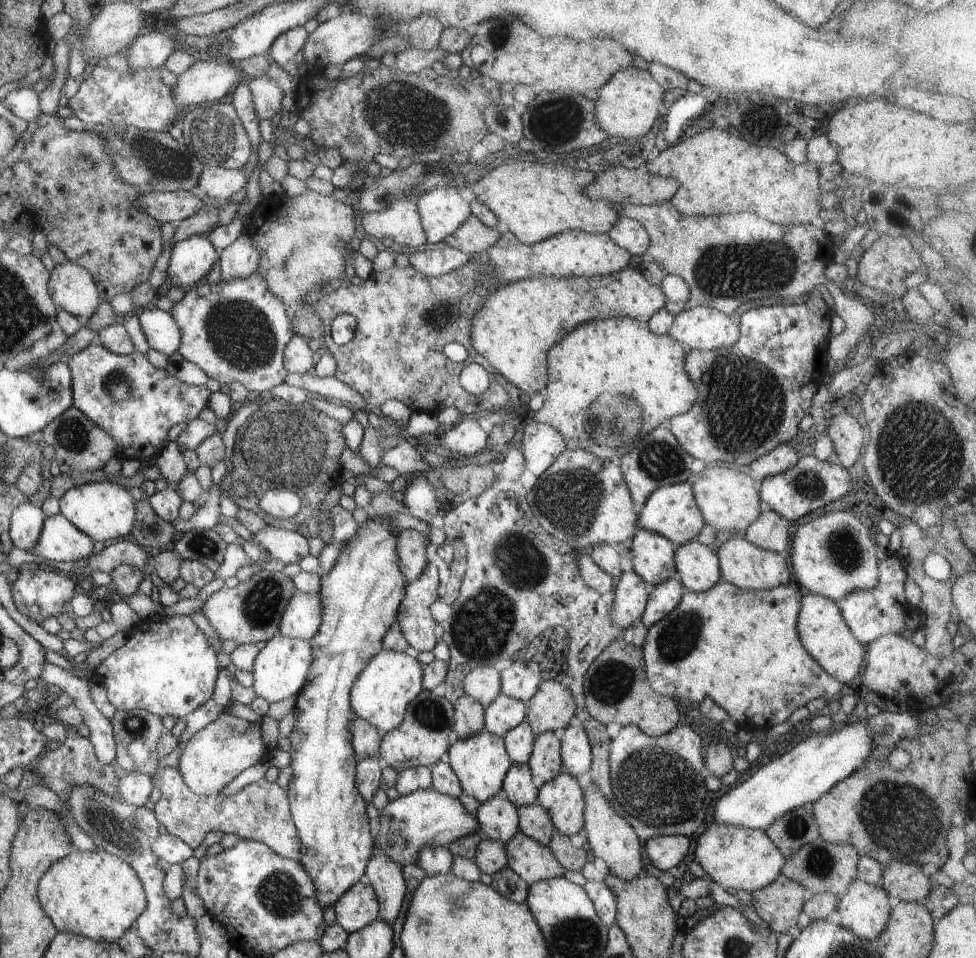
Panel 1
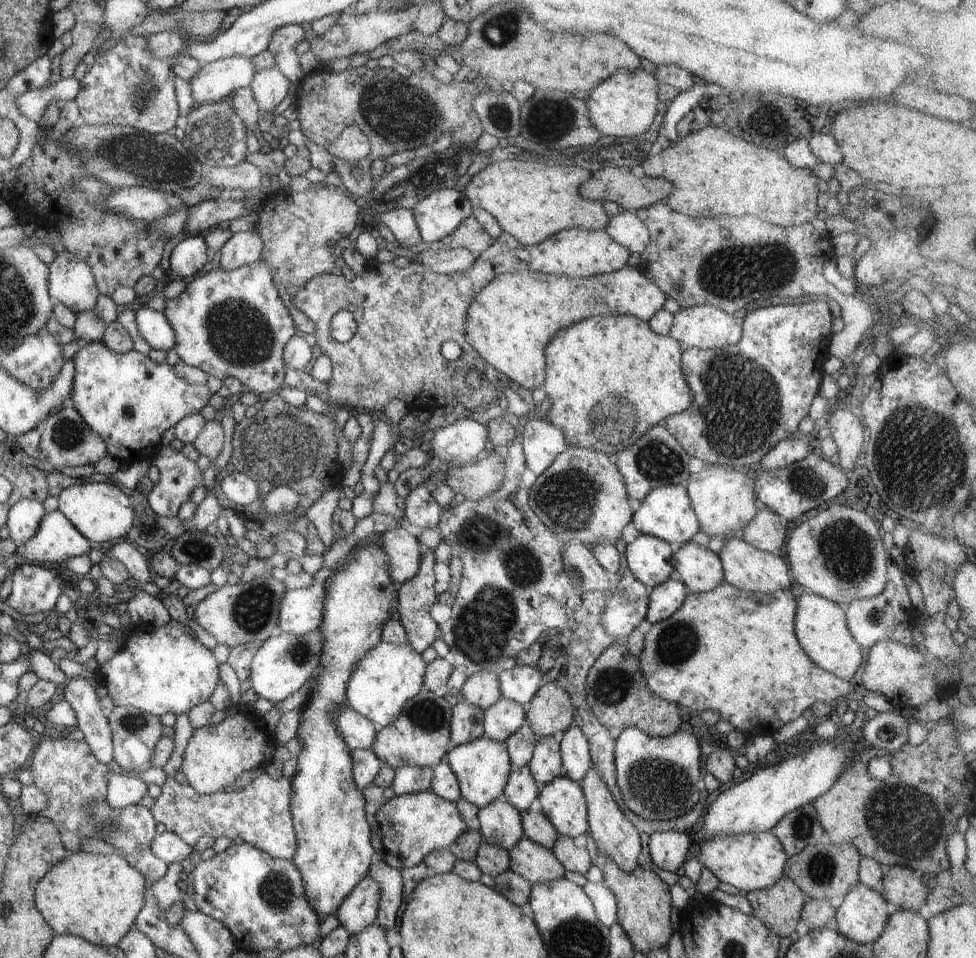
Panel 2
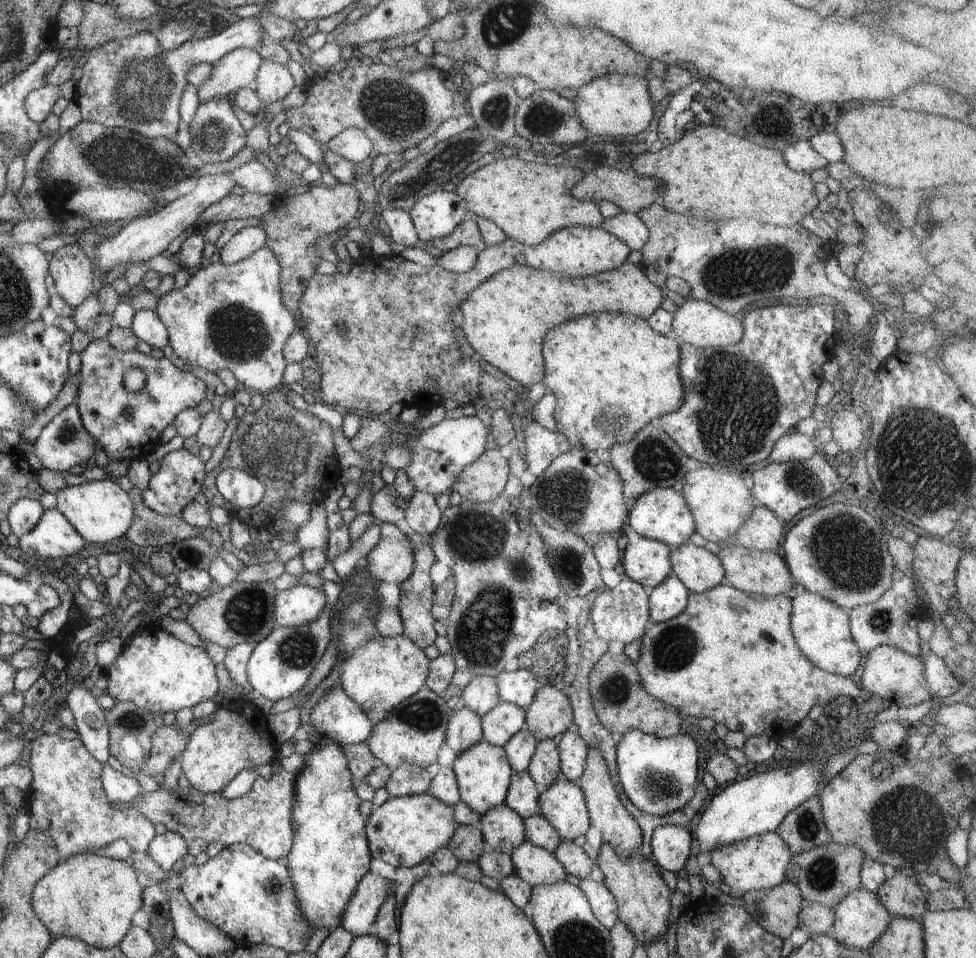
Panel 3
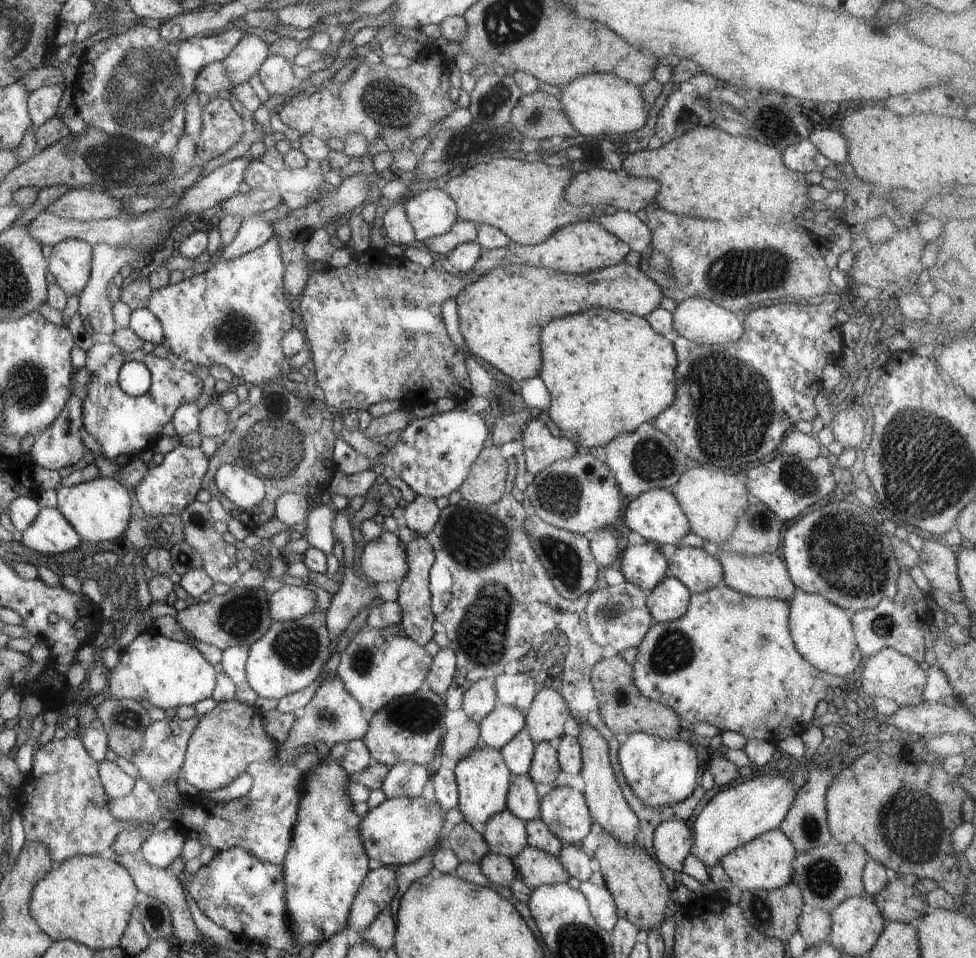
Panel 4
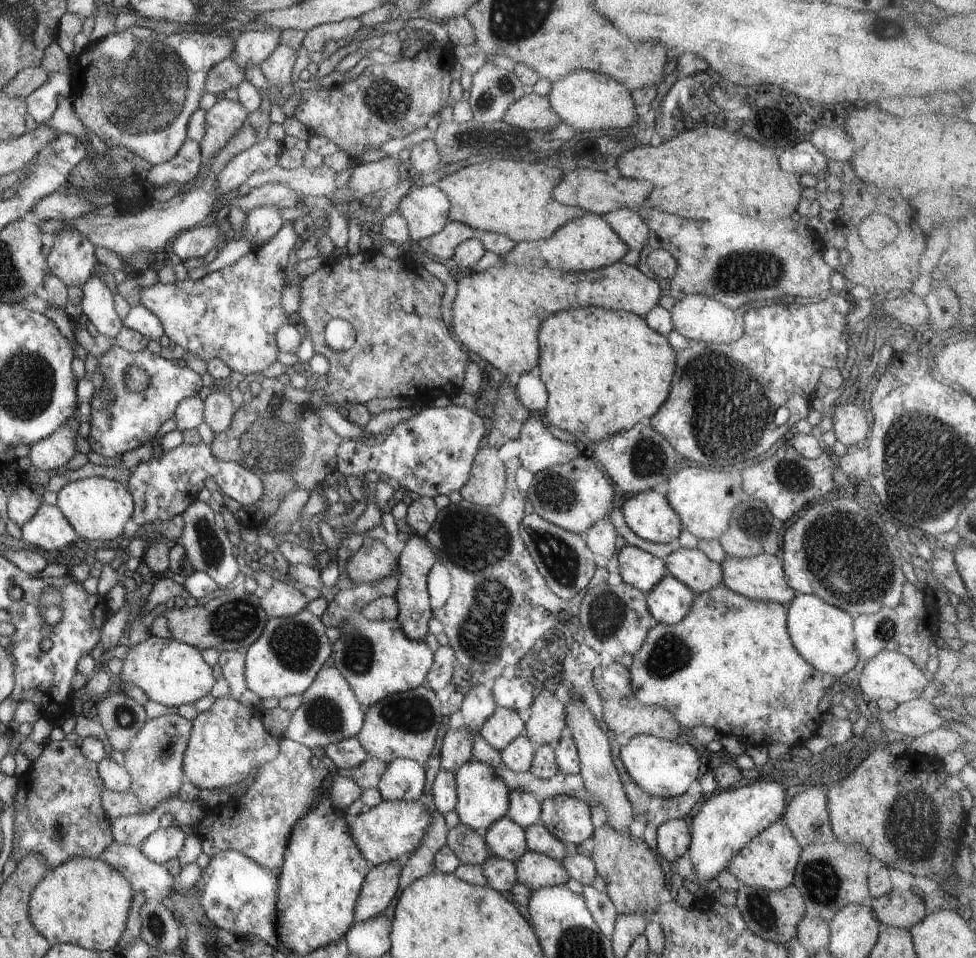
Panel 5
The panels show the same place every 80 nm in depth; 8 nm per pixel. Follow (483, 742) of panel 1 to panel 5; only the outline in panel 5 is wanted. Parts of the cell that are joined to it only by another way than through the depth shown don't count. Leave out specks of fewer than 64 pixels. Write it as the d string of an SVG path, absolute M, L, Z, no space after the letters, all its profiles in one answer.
M472 760L460 765L454 774L457 784L457 805L455 810L462 823L475 831L484 833L493 822L507 815L509 792L511 790L491 764Z

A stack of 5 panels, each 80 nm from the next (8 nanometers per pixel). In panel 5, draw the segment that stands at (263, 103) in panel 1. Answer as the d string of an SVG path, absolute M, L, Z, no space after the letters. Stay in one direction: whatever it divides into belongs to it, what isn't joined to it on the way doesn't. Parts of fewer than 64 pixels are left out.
M278 45L271 56L260 63L262 74L269 85L278 86L282 90L292 82L292 68L296 62L298 49L295 51L286 45Z

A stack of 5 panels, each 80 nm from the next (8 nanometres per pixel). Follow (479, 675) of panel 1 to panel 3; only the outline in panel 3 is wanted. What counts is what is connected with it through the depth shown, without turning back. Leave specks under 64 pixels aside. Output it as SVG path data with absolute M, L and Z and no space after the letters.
M478 676L474 678L462 692L465 707L476 712L482 717L488 714L503 701L500 699L496 680L490 676Z

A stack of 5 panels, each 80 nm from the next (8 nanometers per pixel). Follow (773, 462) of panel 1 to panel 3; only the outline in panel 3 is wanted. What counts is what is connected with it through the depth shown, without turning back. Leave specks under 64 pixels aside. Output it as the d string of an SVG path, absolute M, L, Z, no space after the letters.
M801 433L786 434L778 440L768 460L777 464L788 462L788 460L807 460L814 457L819 448L820 445L815 438Z

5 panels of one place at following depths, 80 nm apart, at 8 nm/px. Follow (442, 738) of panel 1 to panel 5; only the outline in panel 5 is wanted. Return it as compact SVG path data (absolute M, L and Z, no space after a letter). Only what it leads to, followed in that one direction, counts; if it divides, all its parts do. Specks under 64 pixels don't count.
M420 685L403 693L392 693L369 709L364 726L356 736L364 750L387 765L398 757L404 757L424 766L432 754L438 725L445 713L445 707L436 698L436 692Z

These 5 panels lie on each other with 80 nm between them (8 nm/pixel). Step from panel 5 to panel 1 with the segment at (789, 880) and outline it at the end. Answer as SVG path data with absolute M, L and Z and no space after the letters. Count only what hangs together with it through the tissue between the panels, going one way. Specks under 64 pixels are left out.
M714 823L696 840L694 856L712 881L724 887L726 891L732 888L751 893L772 884L786 863L786 858L774 846L774 842L765 831L737 826L718 826Z

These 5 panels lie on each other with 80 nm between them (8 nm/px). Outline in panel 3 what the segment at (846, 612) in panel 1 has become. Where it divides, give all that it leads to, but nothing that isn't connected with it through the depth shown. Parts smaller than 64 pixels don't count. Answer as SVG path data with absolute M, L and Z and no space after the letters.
M899 569L892 574L892 588L874 604L864 604L849 611L852 638L862 654L870 653L882 646L894 646L911 656L922 657L921 639L918 633L918 623L929 617L927 605L919 601L916 592L918 584L913 582Z

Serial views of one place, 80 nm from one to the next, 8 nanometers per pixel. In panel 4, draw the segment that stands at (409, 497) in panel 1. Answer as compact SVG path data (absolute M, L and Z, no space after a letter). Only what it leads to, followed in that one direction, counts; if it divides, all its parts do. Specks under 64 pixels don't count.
M416 495L414 501L409 503L404 510L404 520L407 527L416 535L426 537L438 523L440 512L434 499Z

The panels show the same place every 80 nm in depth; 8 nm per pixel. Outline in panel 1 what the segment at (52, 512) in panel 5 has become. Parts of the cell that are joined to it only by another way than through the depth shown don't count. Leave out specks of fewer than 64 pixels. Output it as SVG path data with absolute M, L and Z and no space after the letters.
M60 513L46 520L41 539L28 552L44 558L48 564L74 562L93 555L94 540Z

